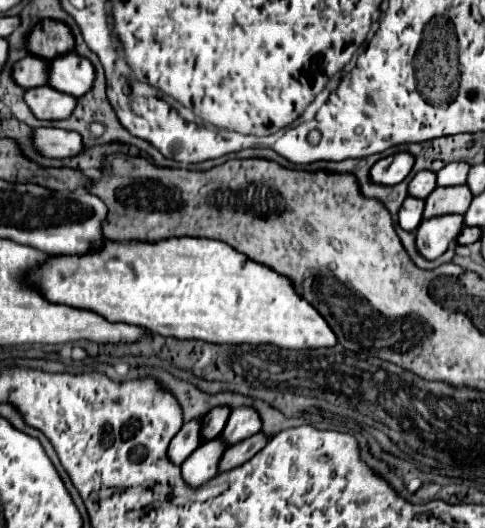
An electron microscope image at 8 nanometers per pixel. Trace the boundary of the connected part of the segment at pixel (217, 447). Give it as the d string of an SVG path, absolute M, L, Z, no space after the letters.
M215 438L211 442L203 442L183 464L181 474L187 486L199 488L201 484L209 482L217 474L217 462L221 454L225 452L225 444L221 438Z

